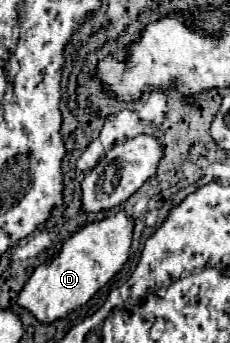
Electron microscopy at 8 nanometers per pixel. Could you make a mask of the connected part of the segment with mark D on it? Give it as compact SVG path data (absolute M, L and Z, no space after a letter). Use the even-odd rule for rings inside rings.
M118 212L112 218L86 224L64 242L60 254L54 260L34 268L18 296L18 306L28 310L42 324L66 318L70 312L84 306L114 274L120 272L128 260L130 242L132 218L128 218L126 212Z

